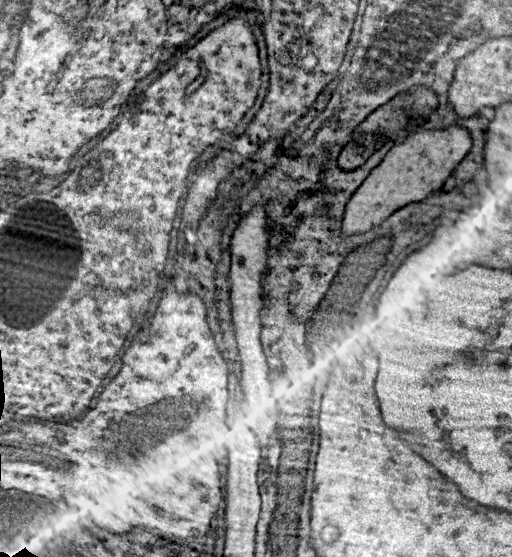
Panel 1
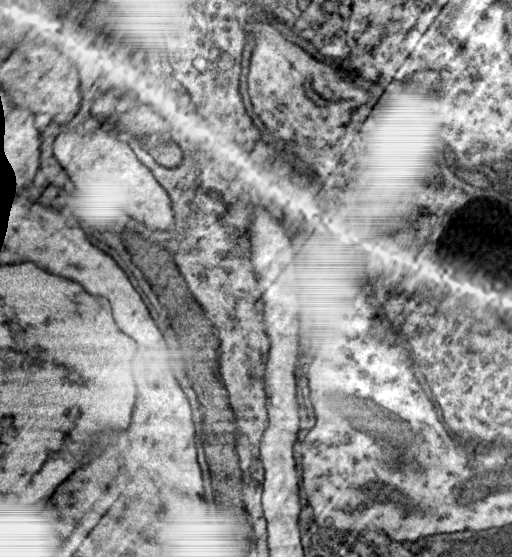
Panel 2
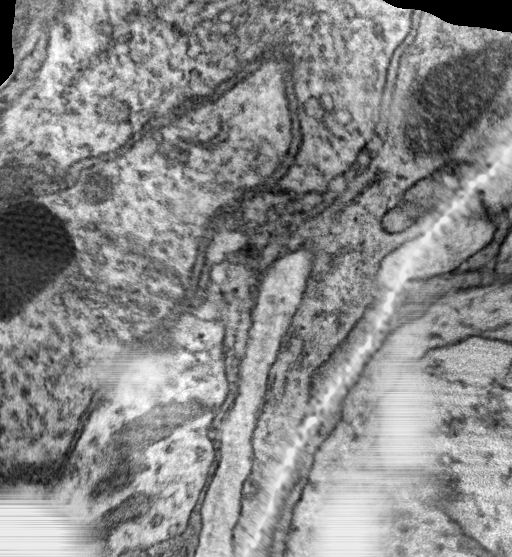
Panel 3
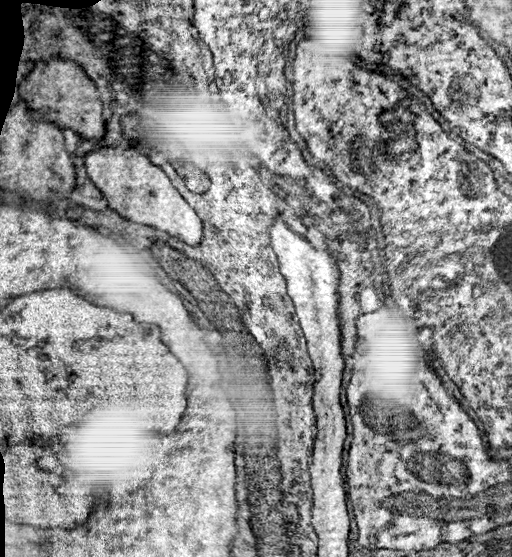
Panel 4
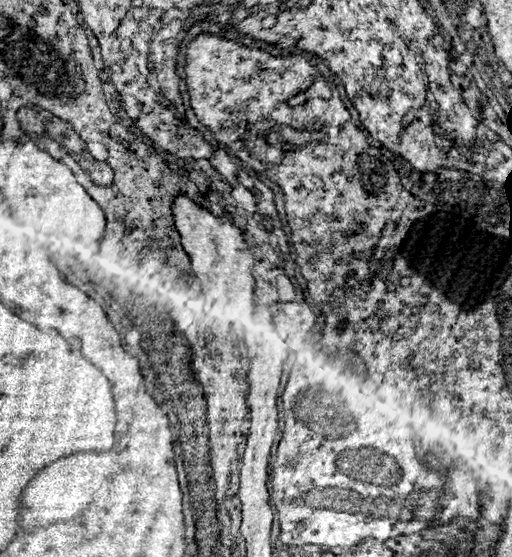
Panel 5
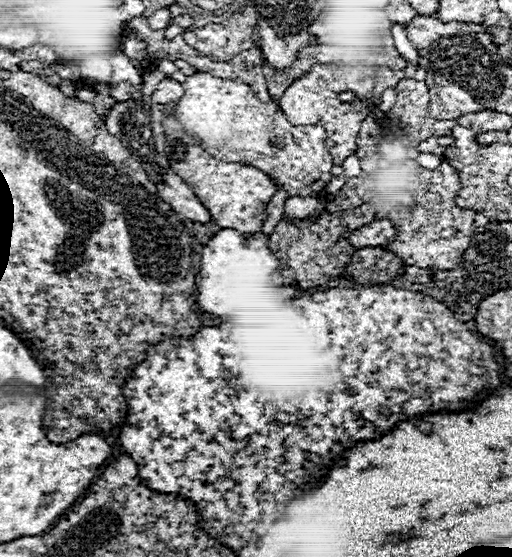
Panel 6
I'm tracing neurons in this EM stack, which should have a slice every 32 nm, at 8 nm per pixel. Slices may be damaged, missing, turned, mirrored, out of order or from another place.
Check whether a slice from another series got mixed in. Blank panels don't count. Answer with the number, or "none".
6

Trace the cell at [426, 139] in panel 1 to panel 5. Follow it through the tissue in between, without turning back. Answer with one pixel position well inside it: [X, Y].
[42, 190]

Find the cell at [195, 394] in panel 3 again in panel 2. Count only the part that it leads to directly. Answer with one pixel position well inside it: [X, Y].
[382, 459]

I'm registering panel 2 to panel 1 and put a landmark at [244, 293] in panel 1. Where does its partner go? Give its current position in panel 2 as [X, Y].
[283, 300]

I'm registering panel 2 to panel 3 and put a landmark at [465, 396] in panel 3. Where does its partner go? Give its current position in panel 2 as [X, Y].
[48, 336]

